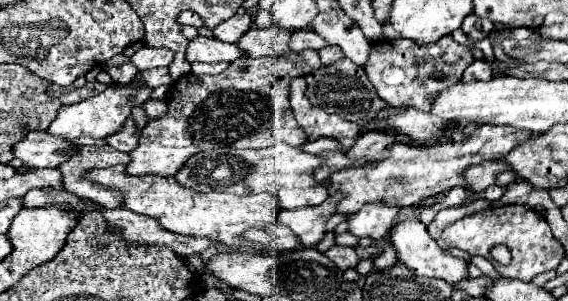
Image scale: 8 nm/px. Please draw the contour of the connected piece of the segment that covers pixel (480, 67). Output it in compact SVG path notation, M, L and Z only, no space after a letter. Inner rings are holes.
M475 60L463 74L463 80L491 80L493 66L487 60Z

